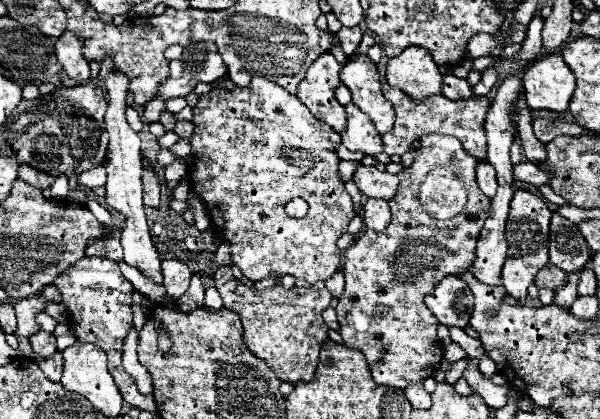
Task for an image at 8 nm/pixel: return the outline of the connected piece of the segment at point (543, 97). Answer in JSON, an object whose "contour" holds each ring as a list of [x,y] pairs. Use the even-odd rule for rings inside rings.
{"contour":[[[551,53],[523,75],[523,95],[531,111],[549,109],[563,113],[569,109],[575,89],[575,75],[563,61],[561,53]]]}

